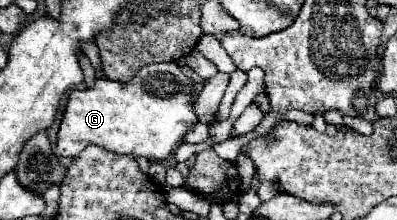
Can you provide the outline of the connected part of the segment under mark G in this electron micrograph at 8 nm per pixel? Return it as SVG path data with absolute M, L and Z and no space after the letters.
M174 62L148 64L126 84L98 76L92 88L70 92L58 130L58 152L60 156L74 158L86 146L96 144L116 154L170 160L174 148L184 140L192 124L198 122L194 114L196 94L192 90L194 82Z

